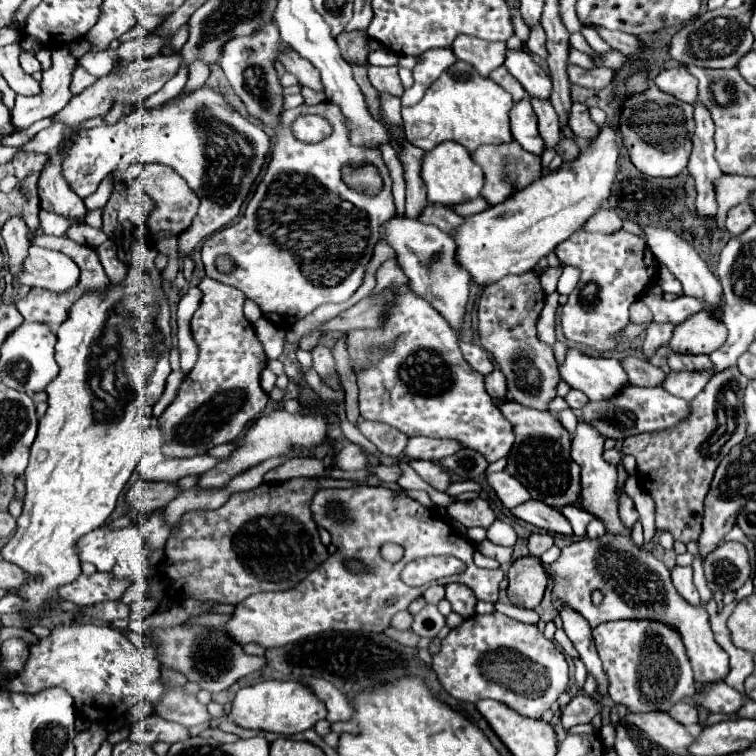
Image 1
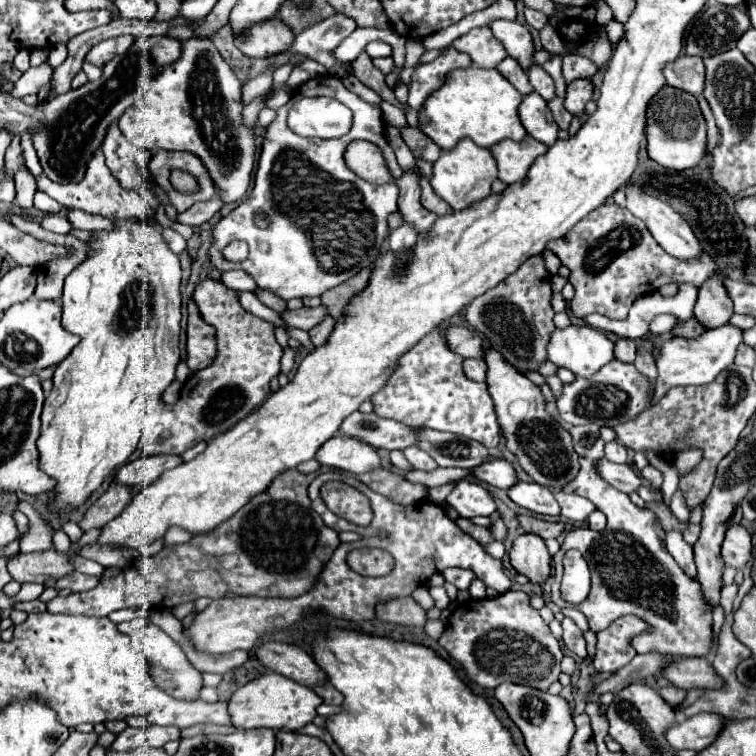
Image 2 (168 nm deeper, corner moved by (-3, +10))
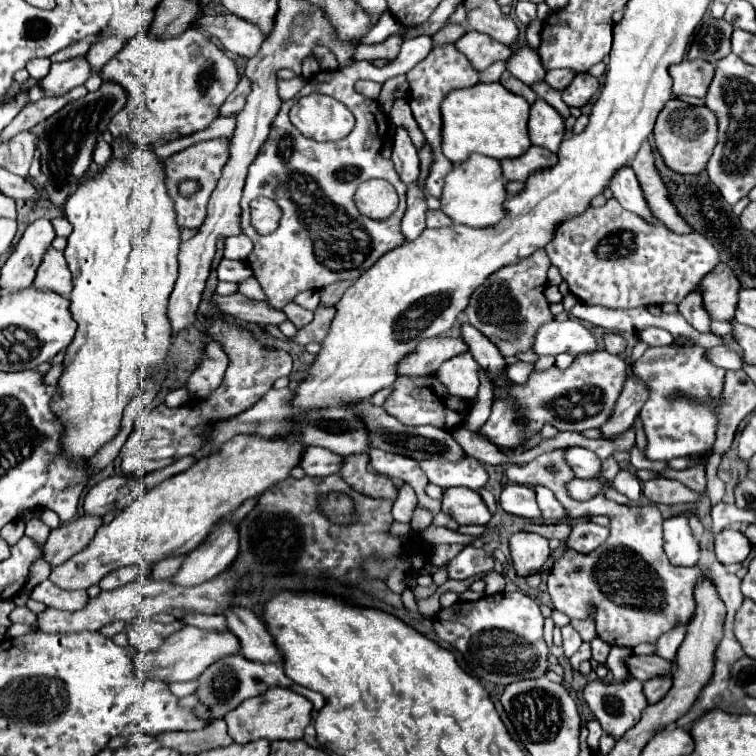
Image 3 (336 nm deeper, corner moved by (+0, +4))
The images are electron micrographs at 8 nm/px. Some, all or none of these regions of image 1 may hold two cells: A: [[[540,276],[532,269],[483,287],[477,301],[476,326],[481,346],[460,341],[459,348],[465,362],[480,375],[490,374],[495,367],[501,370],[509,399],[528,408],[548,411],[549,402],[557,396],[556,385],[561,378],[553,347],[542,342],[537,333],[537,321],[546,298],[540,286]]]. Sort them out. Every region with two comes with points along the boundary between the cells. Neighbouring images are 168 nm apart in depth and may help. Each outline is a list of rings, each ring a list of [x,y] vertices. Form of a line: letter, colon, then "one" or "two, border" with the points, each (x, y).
A: two, border (480, 346), (488, 353), (496, 366)

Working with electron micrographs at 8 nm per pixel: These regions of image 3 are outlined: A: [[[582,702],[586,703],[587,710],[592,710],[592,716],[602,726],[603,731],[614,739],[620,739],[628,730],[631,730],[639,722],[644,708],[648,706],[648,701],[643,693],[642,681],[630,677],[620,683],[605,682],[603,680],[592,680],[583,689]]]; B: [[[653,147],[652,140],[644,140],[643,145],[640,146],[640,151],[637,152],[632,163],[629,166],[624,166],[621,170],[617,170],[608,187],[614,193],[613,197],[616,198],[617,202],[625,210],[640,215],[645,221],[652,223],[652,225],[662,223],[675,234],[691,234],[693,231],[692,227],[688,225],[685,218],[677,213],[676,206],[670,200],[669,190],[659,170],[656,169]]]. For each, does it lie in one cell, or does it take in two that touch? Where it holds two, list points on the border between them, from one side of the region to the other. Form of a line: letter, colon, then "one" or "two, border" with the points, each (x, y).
A: one
B: two, border (629, 164), (635, 174), (647, 207), (659, 222)

